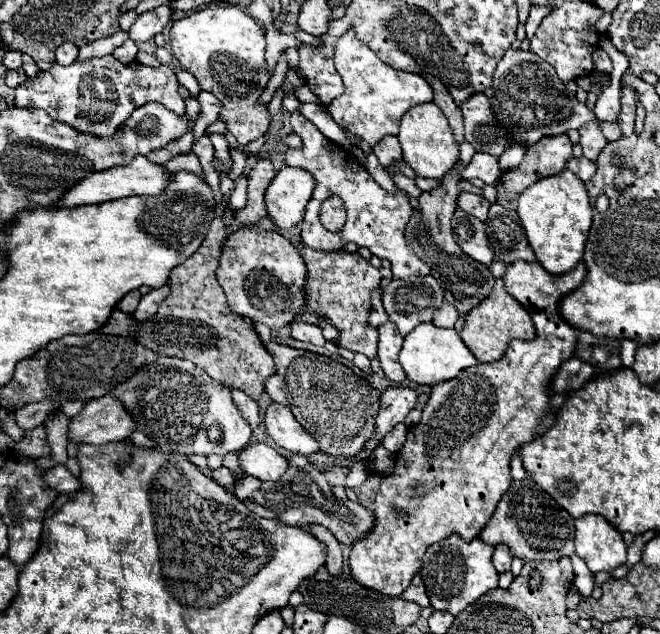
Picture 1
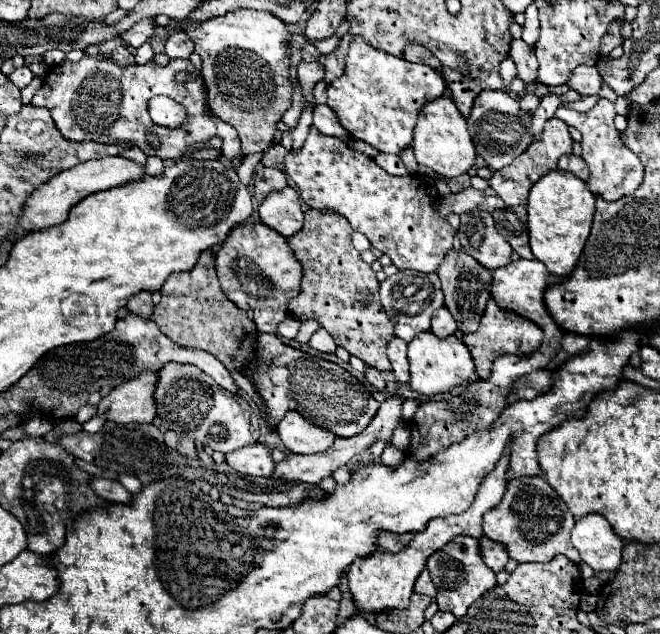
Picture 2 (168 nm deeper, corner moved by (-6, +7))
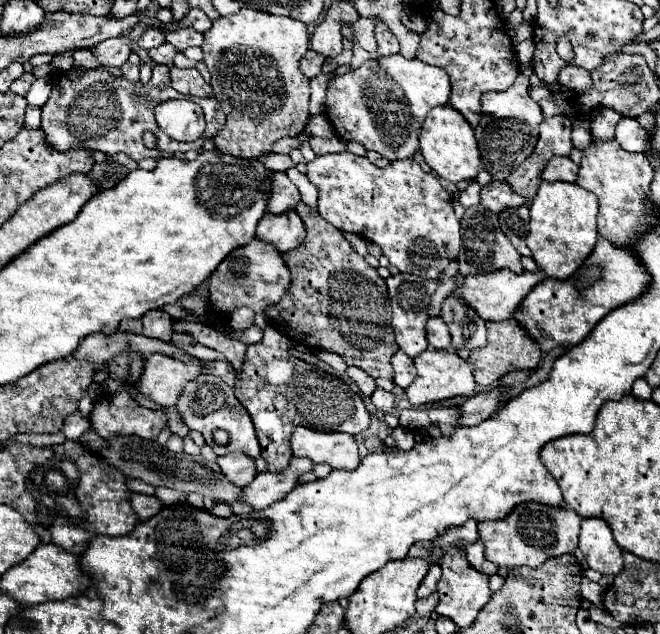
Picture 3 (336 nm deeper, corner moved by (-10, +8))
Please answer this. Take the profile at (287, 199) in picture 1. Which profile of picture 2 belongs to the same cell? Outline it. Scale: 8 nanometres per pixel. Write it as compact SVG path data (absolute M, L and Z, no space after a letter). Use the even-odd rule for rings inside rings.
M286 185L280 191L272 191L258 207L258 213L264 225L272 227L284 237L298 233L304 223L300 193L292 185Z

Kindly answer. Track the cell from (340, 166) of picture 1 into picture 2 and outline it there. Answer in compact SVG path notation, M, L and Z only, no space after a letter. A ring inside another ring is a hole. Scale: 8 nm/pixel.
M314 125L310 127L310 133L298 151L288 151L286 159L286 175L298 185L300 197L306 207L310 209L334 209L345 211L340 215L348 219L354 231L360 231L368 237L372 247L386 253L392 263L398 269L410 269L410 271L422 271L422 273L434 273L438 265L442 263L448 249L452 249L454 241L454 229L446 219L440 219L434 213L434 205L438 199L436 183L428 179L428 191L416 181L416 177L396 177L390 173L384 173L382 167L376 165L374 159L354 151L338 137L322 135Z

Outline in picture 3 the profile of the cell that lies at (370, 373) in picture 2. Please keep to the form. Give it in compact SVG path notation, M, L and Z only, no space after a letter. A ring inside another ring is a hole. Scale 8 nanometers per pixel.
M378 388L378 390L372 394L372 402L374 402L374 406L376 406L378 410L388 412L388 410L392 410L392 406L394 406L394 394Z

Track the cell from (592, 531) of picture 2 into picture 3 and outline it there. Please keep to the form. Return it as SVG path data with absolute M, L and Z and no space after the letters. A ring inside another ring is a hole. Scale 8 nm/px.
M584 518L580 530L580 550L588 566L600 574L616 576L622 570L622 550L612 538L612 530L600 518Z

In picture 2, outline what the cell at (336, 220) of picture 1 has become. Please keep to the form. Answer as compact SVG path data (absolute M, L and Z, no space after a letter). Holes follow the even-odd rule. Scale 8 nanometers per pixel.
M324 209L324 211L306 211L306 219L304 219L304 227L292 235L288 239L292 251L296 253L298 261L304 267L304 277L300 283L300 295L292 301L288 301L288 311L290 315L298 317L298 319L316 319L320 321L320 325L334 337L336 345L342 345L350 355L356 355L358 359L362 359L364 363L380 369L380 371L388 371L390 369L390 361L386 355L386 345L394 335L394 327L392 321L388 317L388 313L384 311L384 307L380 305L378 299L378 279L372 271L372 267L368 263L362 261L360 253L354 249L352 245L352 227L348 223L346 217L342 217L336 211Z

